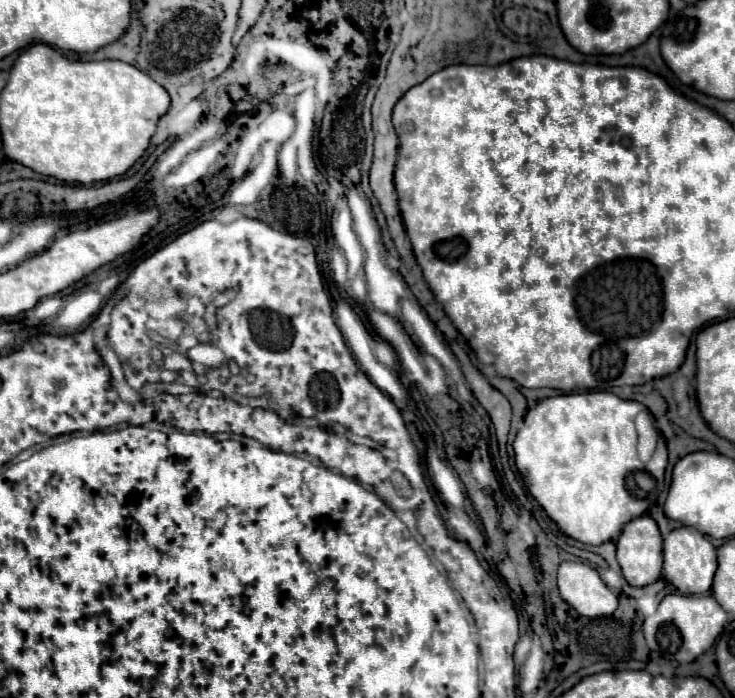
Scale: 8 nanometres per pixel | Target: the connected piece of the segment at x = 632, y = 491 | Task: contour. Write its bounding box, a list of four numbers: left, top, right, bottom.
[512,391,668,546]

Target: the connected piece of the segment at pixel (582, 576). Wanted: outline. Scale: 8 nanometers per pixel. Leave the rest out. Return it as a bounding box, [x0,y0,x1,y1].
[558,562,616,616]

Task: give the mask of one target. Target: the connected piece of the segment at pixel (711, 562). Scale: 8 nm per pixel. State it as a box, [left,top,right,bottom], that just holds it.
[664,526,718,594]

